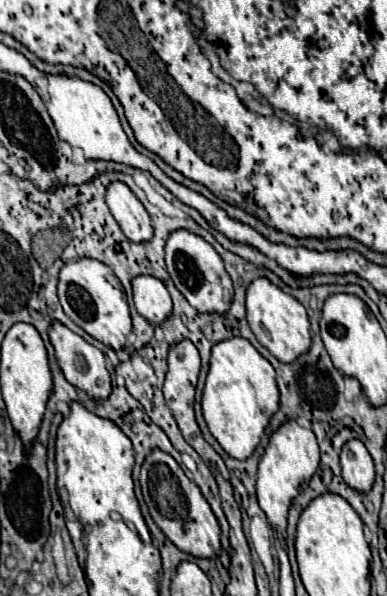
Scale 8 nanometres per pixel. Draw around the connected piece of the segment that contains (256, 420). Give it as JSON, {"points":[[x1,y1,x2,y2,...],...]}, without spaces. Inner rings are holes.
{"points":[[230,338,224,342,218,342,212,348,210,358,210,372,206,378,204,394,202,394,202,412,204,420,212,432,212,436,220,442,220,446,230,454,232,458,246,460,252,456,254,448,260,444,260,438,270,422,270,416,278,410,278,386,274,378,274,368,266,358,260,356,260,352,246,340,246,338]]}

